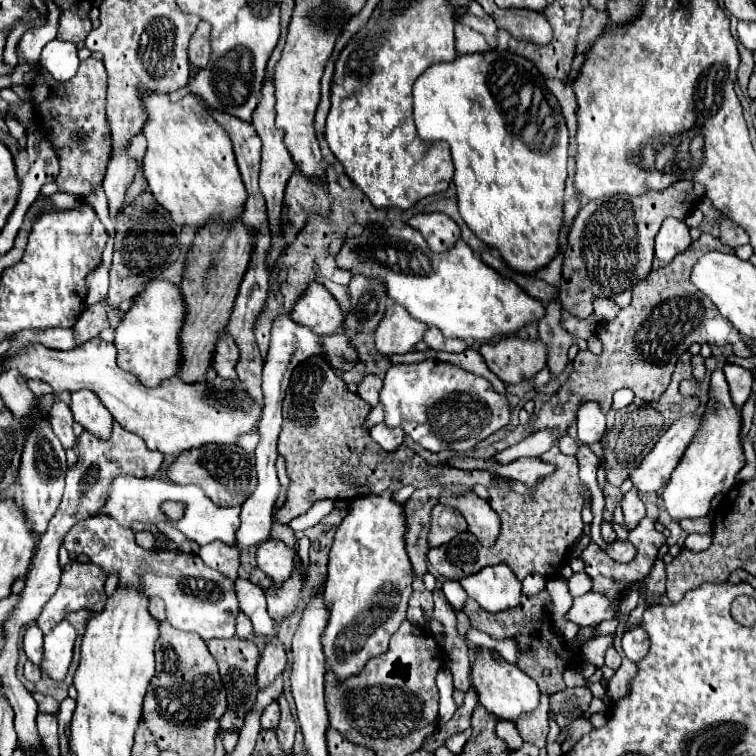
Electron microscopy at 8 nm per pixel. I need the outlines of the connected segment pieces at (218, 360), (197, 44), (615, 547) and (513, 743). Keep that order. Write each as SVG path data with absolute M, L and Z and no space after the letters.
M222 334L218 340L218 346L216 346L214 362L212 362L218 376L228 378L228 380L238 380L238 374L236 374L236 362L238 360L240 360L238 346L232 342L230 336Z
M200 22L192 40L190 40L190 46L188 46L188 56L190 56L190 62L198 68L204 68L208 64L208 58L210 58L210 42L208 42L208 34L210 34L210 26L208 22Z
M616 540L614 544L608 546L608 556L614 558L616 562L630 562L636 556L636 548L630 542L620 542Z
M498 720L496 734L509 745L510 750L519 750L523 746L524 742L513 722Z

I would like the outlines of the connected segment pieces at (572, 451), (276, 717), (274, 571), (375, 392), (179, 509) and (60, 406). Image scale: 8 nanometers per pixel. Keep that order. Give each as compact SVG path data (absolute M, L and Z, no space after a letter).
M564 436L564 438L558 442L558 448L560 448L560 452L566 454L566 456L576 456L576 452L578 452L576 440L570 438L570 436Z
M272 702L270 706L264 708L262 718L260 718L260 724L262 724L264 730L266 730L266 728L276 730L276 728L278 728L278 722L280 722L280 706L278 706L276 702Z
M268 540L258 546L256 562L258 568L274 582L274 586L280 588L282 582L288 580L294 570L294 554L296 550L286 546L284 542Z
M364 376L364 380L358 384L358 396L362 400L366 400L370 406L376 406L380 400L380 390L382 390L382 378L380 376Z
M164 502L164 506L160 506L160 510L164 510L164 514L168 514L168 518L172 518L172 522L176 522L176 518L180 518L180 514L184 514L184 506L180 506L180 502Z
M56 396L56 400L58 402L52 406L54 408L52 412L56 412L56 414L52 414L52 430L54 430L54 434L58 436L58 440L62 442L64 448L74 448L76 446L76 436L72 432L72 424L74 424L72 412L60 396Z

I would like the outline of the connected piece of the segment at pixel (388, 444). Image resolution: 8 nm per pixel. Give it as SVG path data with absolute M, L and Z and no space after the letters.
M384 422L372 426L370 428L370 434L388 452L396 450L404 442L404 430L392 430L390 426L384 426Z

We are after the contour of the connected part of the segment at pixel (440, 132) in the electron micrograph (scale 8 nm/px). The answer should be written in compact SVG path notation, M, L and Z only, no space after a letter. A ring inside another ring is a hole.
M490 50L484 54L464 54L458 56L454 62L444 62L444 64L434 64L430 66L414 84L414 122L418 128L418 134L424 142L436 142L436 140L444 140L450 144L452 150L452 160L454 160L454 184L458 190L458 206L460 206L460 216L464 218L464 222L468 224L468 228L490 248L496 248L504 260L504 264L520 274L534 274L540 268L548 266L550 260L556 256L558 252L558 236L560 236L560 228L562 228L562 216L564 216L564 182L566 182L566 164L568 164L568 130L564 124L564 116L560 112L560 106L556 102L556 98L548 92L548 88L544 86L544 80L538 72L538 68L518 56L512 54L508 50ZM524 84L534 86L534 90L538 88L544 94L546 104L552 108L552 114L546 116L542 122L538 122L538 118L534 118L532 108L522 108L520 102L520 90L524 88Z

